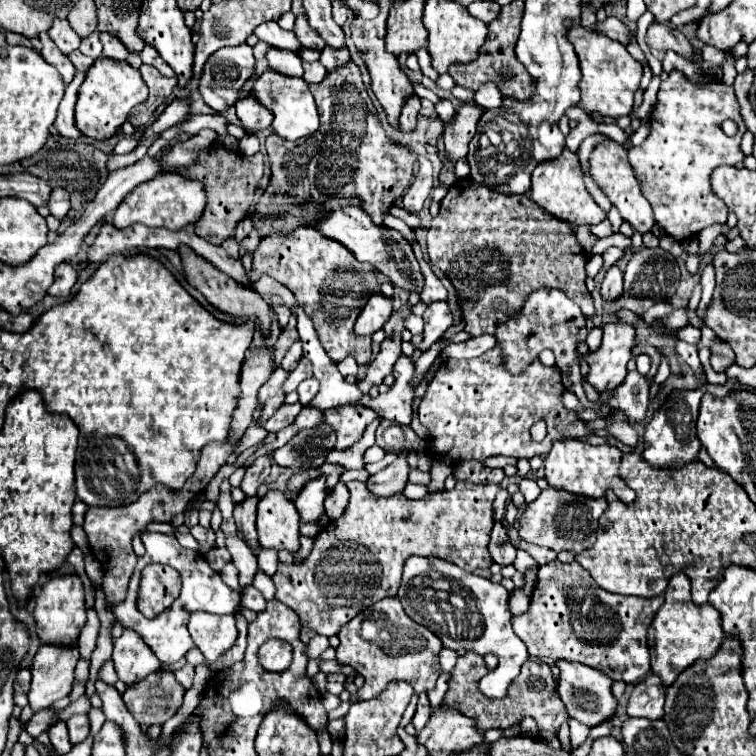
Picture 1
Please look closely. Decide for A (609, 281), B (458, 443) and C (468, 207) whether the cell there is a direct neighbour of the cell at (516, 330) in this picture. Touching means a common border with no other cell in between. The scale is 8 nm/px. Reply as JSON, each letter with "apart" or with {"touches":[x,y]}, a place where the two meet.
{"A":"apart","B":{"touches":[510,372]},"C":{"touches":[532,292]}}

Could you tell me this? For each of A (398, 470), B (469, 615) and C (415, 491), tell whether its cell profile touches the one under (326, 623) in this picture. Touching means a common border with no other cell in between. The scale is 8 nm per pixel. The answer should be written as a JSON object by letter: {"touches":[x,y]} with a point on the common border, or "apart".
{"A":{"touches":[379,496]},"B":{"touches":[429,555]},"C":{"touches":[412,499]}}

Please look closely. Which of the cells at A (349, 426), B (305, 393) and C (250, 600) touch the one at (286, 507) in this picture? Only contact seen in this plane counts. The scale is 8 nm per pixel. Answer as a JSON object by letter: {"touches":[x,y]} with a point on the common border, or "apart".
{"A":"apart","B":"apart","C":"apart"}

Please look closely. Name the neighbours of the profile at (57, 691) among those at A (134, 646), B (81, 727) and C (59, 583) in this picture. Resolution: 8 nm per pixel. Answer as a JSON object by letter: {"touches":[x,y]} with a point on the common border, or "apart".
{"A":"apart","B":"apart","C":{"touches":[59,643]}}

